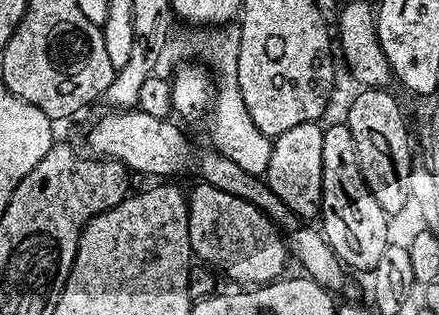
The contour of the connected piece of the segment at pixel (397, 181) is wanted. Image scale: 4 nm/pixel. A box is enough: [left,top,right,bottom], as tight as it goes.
[346,88,414,214]

